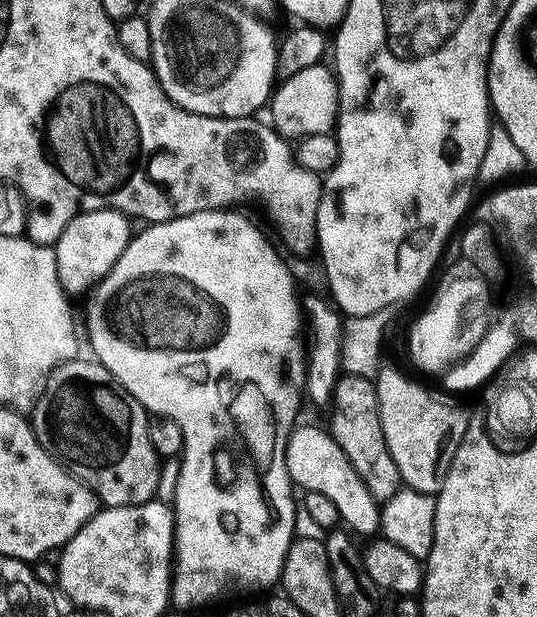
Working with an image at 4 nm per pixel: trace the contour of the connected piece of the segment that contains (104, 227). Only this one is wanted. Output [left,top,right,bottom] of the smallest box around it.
[54,207,134,294]

